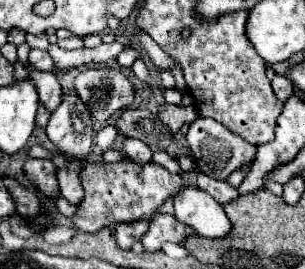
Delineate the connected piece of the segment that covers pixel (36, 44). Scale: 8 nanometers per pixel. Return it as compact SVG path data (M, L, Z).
M46 33L39 34L38 36L33 34L27 34L26 42L31 48L45 50L45 51L50 45L48 41L48 35Z

